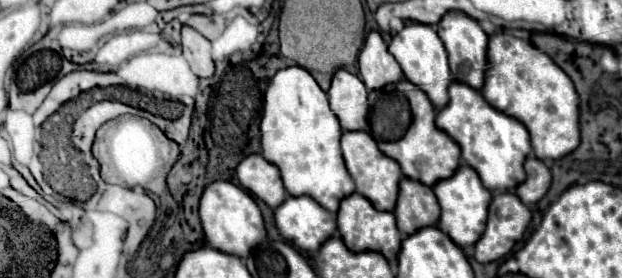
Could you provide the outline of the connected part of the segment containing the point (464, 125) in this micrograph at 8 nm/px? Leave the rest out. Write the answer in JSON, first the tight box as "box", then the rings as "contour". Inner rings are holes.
{"box":[436,81,532,191],"contour":[[[454,81],[450,85],[450,101],[444,109],[438,111],[436,125],[460,145],[464,163],[478,171],[486,189],[498,187],[512,191],[518,183],[522,183],[522,179],[526,179],[522,165],[532,151],[526,127],[518,119],[490,107],[486,99],[482,99],[480,91],[466,83]]]}

